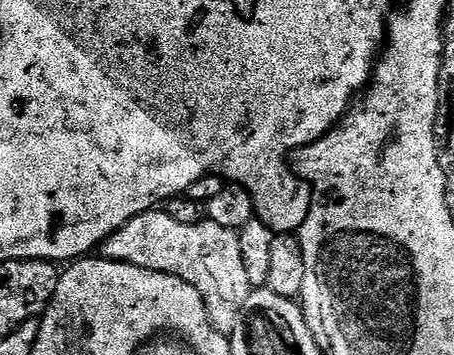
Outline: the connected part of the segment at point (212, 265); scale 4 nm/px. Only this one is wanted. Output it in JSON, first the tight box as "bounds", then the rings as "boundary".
{"bounds":[100,208,252,336],"boundary":[[[155,208],[128,220],[124,228],[102,243],[100,254],[113,262],[164,272],[192,284],[202,293],[212,324],[221,334],[232,336],[242,326],[246,301],[252,293],[238,235],[239,231],[222,228],[209,220],[182,224],[165,209]]]}

